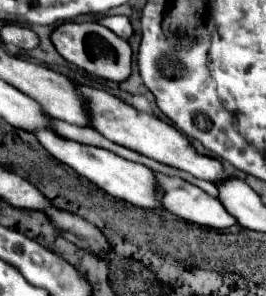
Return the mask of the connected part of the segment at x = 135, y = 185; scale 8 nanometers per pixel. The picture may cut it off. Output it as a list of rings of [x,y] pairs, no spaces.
[[[39,130],[39,132],[35,132],[35,136],[57,160],[71,166],[77,174],[81,174],[87,180],[91,180],[93,184],[97,184],[101,190],[105,190],[113,198],[125,200],[125,202],[139,206],[139,208],[161,208],[163,192],[159,190],[159,184],[157,184],[153,170],[149,170],[147,166],[129,162],[129,160],[125,160],[117,154],[111,154],[109,150],[103,150],[103,148],[93,148],[93,146],[85,146],[85,144],[79,144],[73,140],[57,138],[49,130]]]

